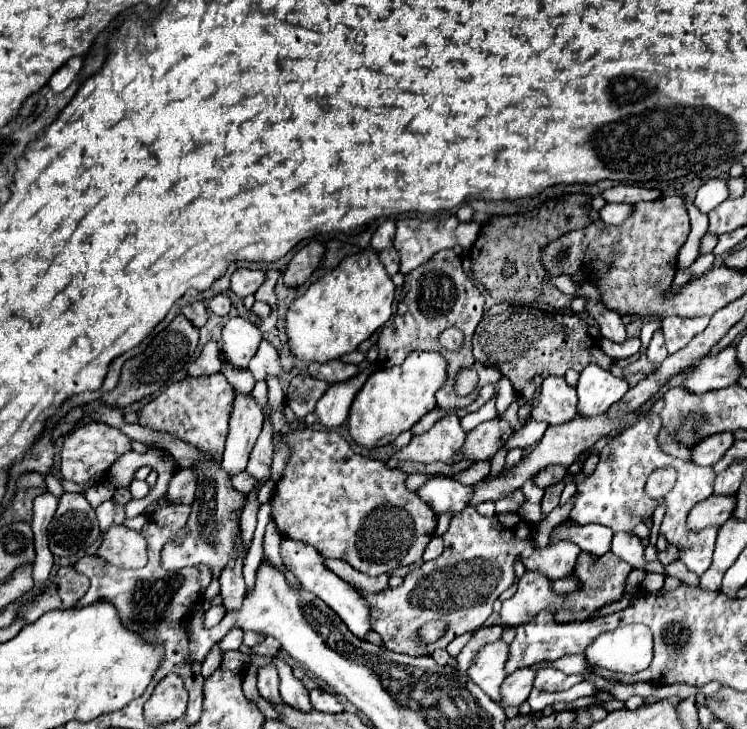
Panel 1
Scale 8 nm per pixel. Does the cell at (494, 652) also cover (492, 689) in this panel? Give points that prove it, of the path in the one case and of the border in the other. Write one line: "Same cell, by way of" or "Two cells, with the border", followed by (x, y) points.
Same cell, by way of (493, 671)

